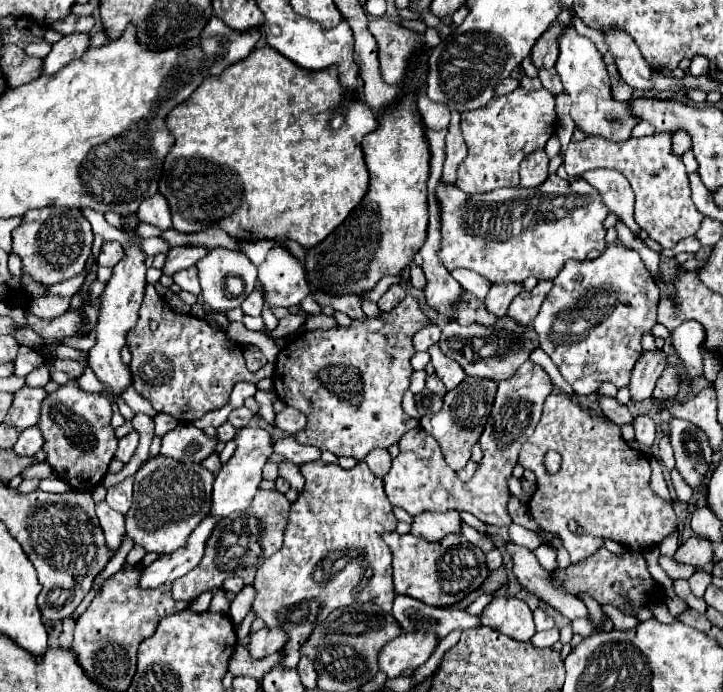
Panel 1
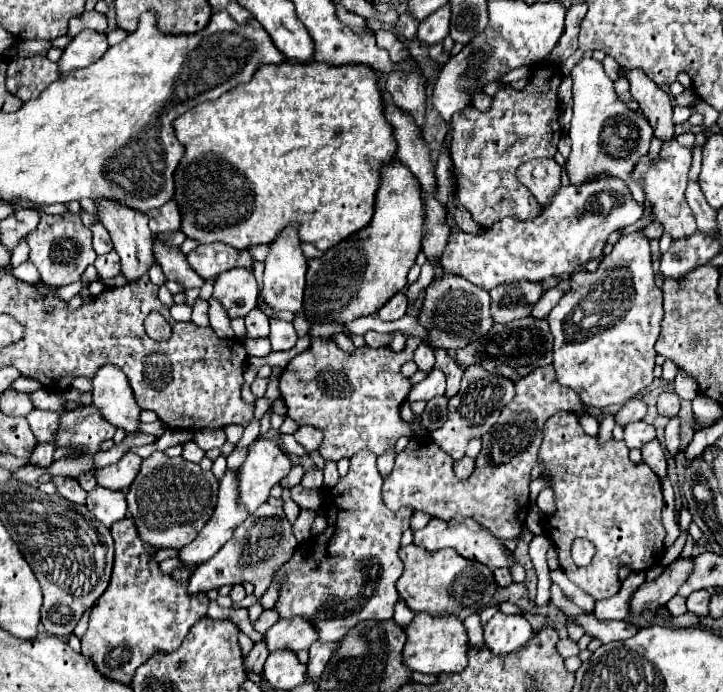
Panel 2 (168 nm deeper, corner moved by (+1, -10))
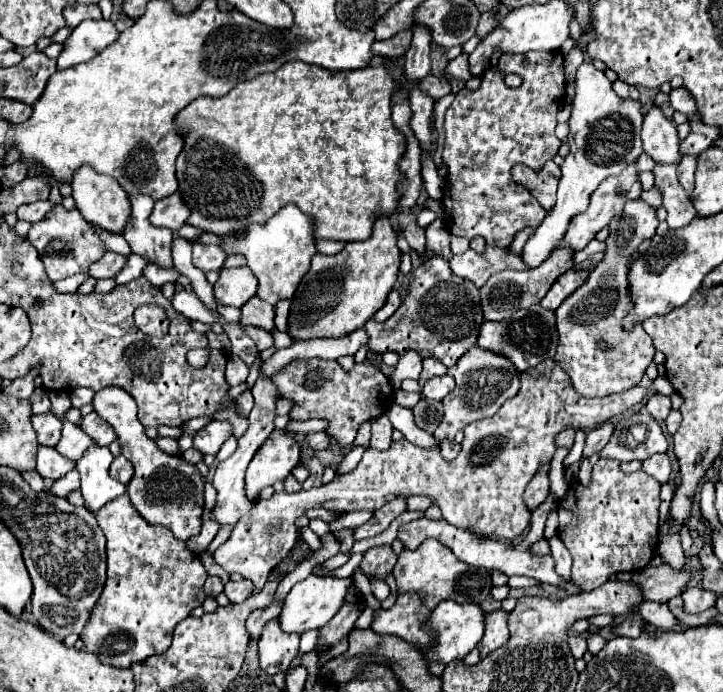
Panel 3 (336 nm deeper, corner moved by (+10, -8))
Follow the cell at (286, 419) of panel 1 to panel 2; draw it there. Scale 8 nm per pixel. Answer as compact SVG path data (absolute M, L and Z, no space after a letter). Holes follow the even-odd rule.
M300 426L294 432L294 438L298 444L302 444L308 452L318 450L318 444L322 444L322 434L314 426Z

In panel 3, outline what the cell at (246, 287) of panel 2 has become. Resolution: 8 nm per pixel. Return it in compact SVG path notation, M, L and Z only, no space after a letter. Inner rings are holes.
M243 266L243 268L229 268L221 270L221 276L217 280L215 298L227 306L241 308L249 298L257 294L257 278L255 274Z

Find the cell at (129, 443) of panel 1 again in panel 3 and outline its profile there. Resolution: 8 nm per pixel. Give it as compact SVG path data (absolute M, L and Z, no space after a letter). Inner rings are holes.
M117 456L113 460L113 464L111 464L111 474L119 482L125 482L127 484L131 480L131 476L133 476L133 466L131 466L131 462L125 456Z

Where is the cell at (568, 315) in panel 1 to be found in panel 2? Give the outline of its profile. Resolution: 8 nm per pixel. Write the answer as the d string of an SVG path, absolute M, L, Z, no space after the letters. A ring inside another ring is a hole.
M638 232L622 236L608 254L608 276L602 276L602 272L574 272L570 276L570 290L552 308L546 320L554 336L552 366L556 370L556 378L562 386L572 388L588 410L624 404L648 388L654 380L654 344L662 324L662 290L654 284L648 238Z

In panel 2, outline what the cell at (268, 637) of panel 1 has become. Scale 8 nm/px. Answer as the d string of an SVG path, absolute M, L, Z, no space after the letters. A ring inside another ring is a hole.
M278 620L266 634L264 642L268 652L276 650L308 650L312 642L316 642L316 632L306 620Z

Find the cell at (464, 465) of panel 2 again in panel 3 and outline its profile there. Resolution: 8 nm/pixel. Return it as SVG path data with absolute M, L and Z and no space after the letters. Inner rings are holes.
M445 440L439 444L439 450L445 460L453 460L461 452L461 444L457 444L455 440Z

